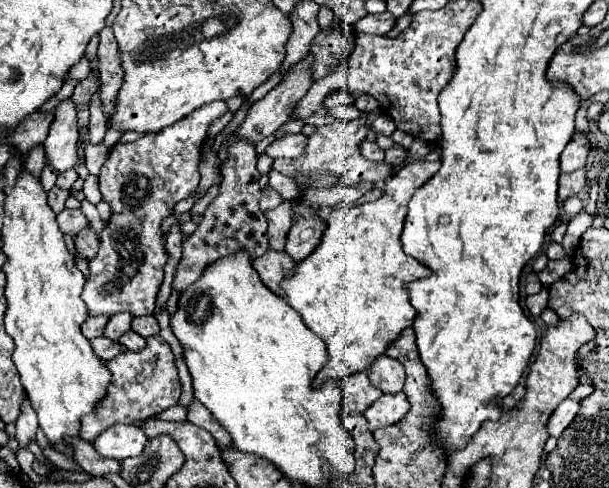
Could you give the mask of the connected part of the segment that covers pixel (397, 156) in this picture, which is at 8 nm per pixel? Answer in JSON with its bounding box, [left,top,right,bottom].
[386,146,406,166]

